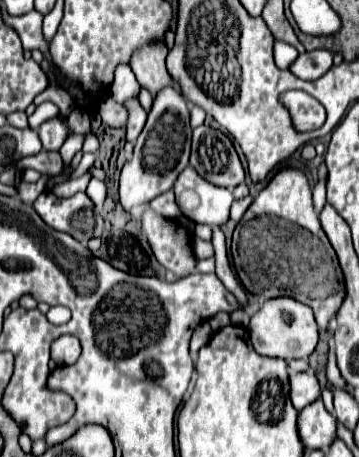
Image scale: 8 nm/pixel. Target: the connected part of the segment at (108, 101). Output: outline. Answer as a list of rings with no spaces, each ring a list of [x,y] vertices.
[[[105,95],[99,103],[103,103],[103,105],[99,105],[99,115],[105,125],[109,125],[109,127],[125,127],[127,125],[129,111],[123,103],[113,101],[111,95]]]

